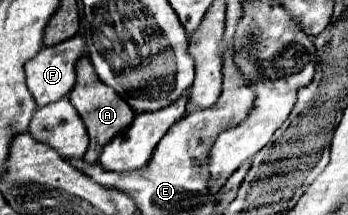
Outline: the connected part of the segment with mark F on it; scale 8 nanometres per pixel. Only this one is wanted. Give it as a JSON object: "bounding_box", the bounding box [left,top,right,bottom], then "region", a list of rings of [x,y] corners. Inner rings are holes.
{"bounding_box":[25,34,85,106],"region":[[[75,34],[73,38],[69,38],[61,44],[55,44],[51,48],[43,48],[35,58],[31,58],[25,64],[27,86],[29,86],[29,92],[33,94],[37,106],[45,106],[45,104],[55,102],[55,100],[63,98],[65,94],[69,94],[69,90],[75,86],[75,76],[77,76],[75,64],[79,62],[83,52],[85,52],[85,40],[83,40],[83,36]]]}

